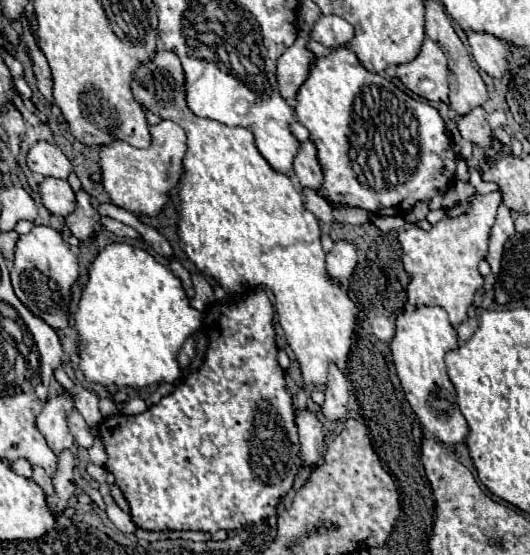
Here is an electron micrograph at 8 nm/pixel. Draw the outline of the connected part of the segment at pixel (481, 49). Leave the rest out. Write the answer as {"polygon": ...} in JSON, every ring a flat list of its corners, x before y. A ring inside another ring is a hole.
{"polygon":[[467,34,477,66,491,78,503,78,509,70,509,50,491,34]]}

